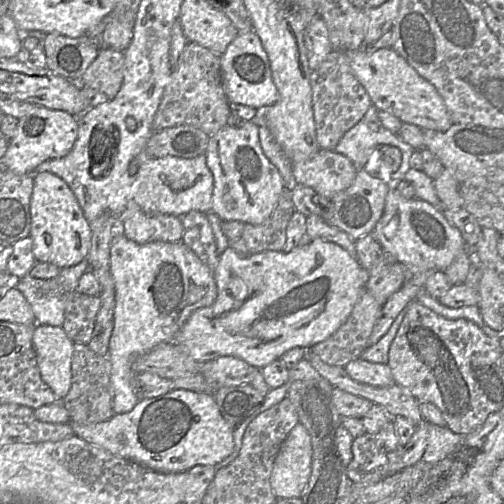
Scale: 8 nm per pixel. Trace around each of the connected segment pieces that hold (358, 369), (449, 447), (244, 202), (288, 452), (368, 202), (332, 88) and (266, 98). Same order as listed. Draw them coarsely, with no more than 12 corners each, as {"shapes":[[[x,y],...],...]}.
{"shapes":[[[353,359],[344,367],[362,384],[396,384],[388,363]],[[429,423],[422,457],[436,463],[453,452],[462,435]],[[255,122],[225,126],[205,152],[212,211],[259,225],[285,187]],[[299,422],[274,462],[277,499],[302,496],[311,475],[310,434]],[[359,169],[330,198],[327,223],[355,241],[372,234],[393,185]],[[346,53],[311,71],[317,144],[333,151],[371,99]],[[254,31],[220,55],[230,103],[261,110],[278,100]]]}

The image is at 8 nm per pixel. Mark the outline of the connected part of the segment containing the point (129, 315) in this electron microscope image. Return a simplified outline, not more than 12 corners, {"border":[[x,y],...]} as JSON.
{"border":[[180,242],[110,246],[114,414],[133,362],[211,306],[211,271]]}

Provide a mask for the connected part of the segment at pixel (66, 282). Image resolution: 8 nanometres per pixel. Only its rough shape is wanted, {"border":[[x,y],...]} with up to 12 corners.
{"border":[[86,259],[54,279],[13,279],[39,325],[62,327],[66,296],[90,270]]}

